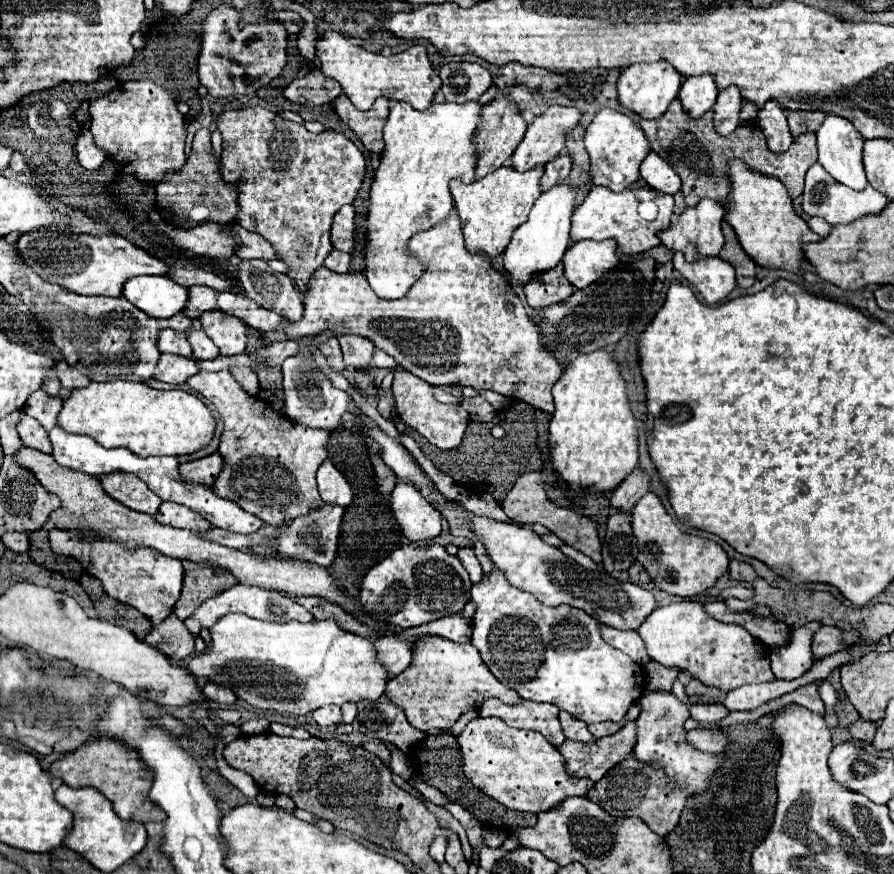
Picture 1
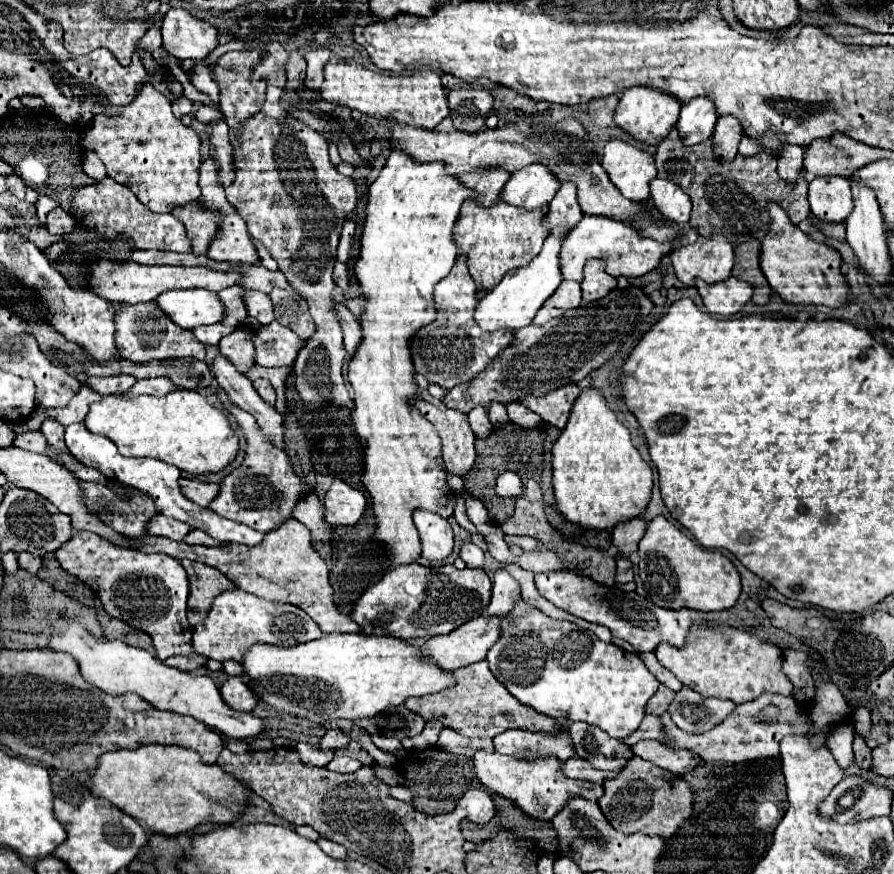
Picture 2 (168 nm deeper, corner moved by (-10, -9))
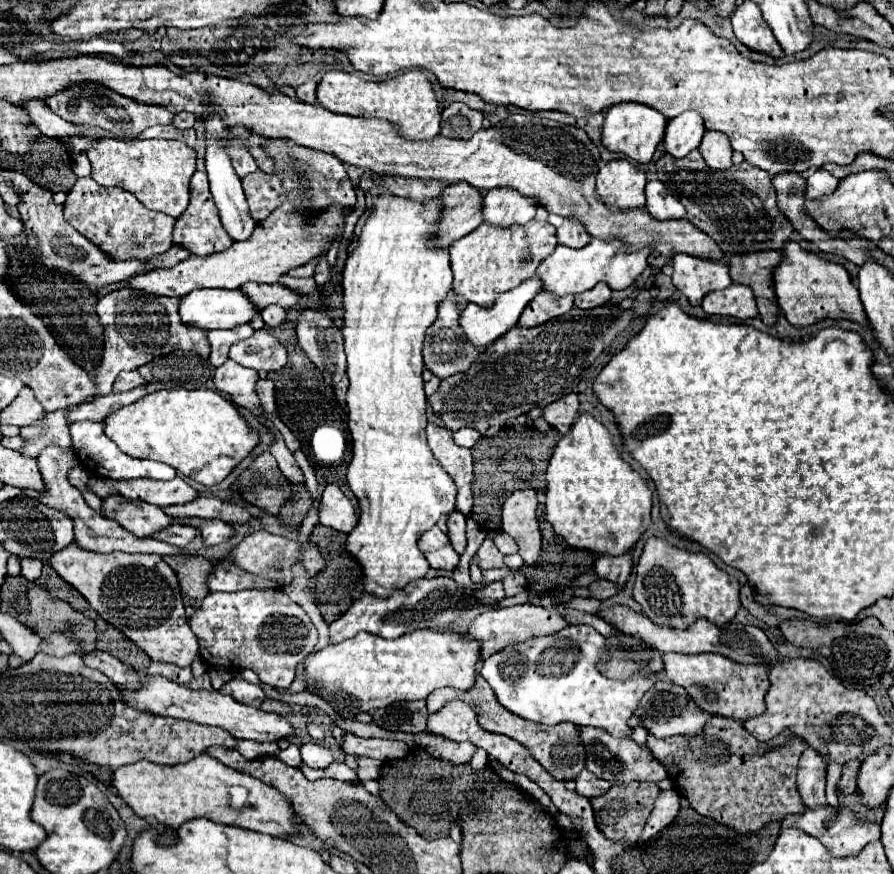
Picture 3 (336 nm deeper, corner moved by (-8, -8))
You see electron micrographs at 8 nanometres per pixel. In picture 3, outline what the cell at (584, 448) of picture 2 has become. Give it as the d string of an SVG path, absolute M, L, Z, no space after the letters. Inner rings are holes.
M590 413L578 415L570 431L554 447L546 481L546 519L570 547L620 555L628 551L650 525L650 487L642 475L620 457L606 425Z

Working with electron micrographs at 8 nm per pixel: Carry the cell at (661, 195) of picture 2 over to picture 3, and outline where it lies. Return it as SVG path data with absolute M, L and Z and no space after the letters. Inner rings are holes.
M658 179L646 183L646 207L654 219L682 219L686 215L684 205L666 189L666 185Z

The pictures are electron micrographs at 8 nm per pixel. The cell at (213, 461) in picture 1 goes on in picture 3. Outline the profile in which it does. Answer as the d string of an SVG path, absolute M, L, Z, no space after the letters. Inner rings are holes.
M92 477L90 485L92 491L100 497L108 497L112 491L120 491L128 495L128 499L142 499L146 503L168 507L168 505L184 505L198 499L198 491L190 487L184 479L176 477L172 481L152 481L152 479L132 479L132 481L114 481L114 479L100 479Z

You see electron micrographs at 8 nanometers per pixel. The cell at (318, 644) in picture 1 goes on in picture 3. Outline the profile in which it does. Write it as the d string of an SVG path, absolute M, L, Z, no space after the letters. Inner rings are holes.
M420 629L386 641L372 633L358 633L342 643L326 645L304 659L306 691L326 699L342 713L370 713L396 701L426 699L434 689L470 689L476 677L478 643L462 641L456 631Z

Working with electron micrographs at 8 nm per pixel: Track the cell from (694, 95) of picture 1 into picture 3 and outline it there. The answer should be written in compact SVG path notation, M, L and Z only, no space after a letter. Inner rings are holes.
M684 111L682 115L674 117L666 125L664 147L674 157L686 157L690 151L698 149L702 135L706 133L704 119L698 111Z

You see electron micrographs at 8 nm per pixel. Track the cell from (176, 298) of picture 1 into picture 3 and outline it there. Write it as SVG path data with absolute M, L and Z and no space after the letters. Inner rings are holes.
M198 289L180 297L178 313L188 327L232 329L248 323L258 309L238 289Z

